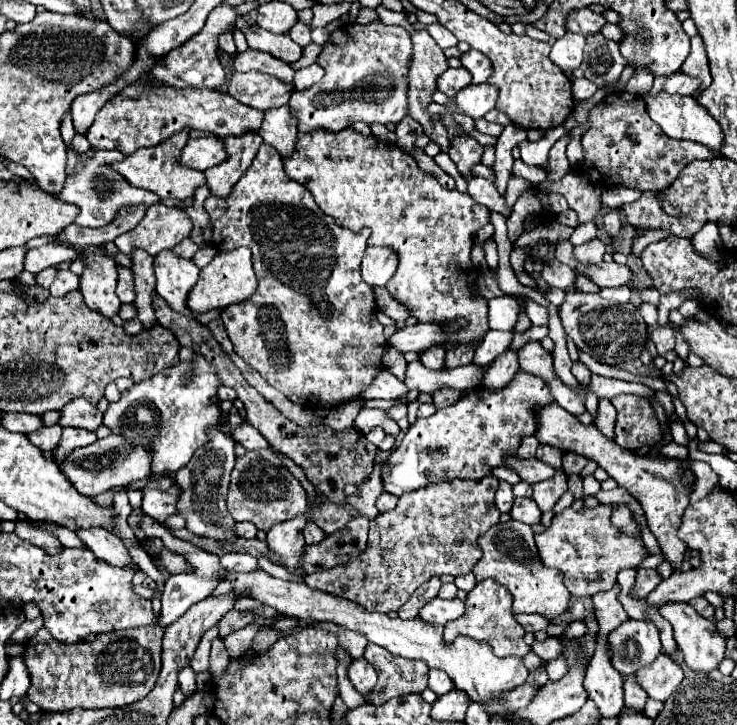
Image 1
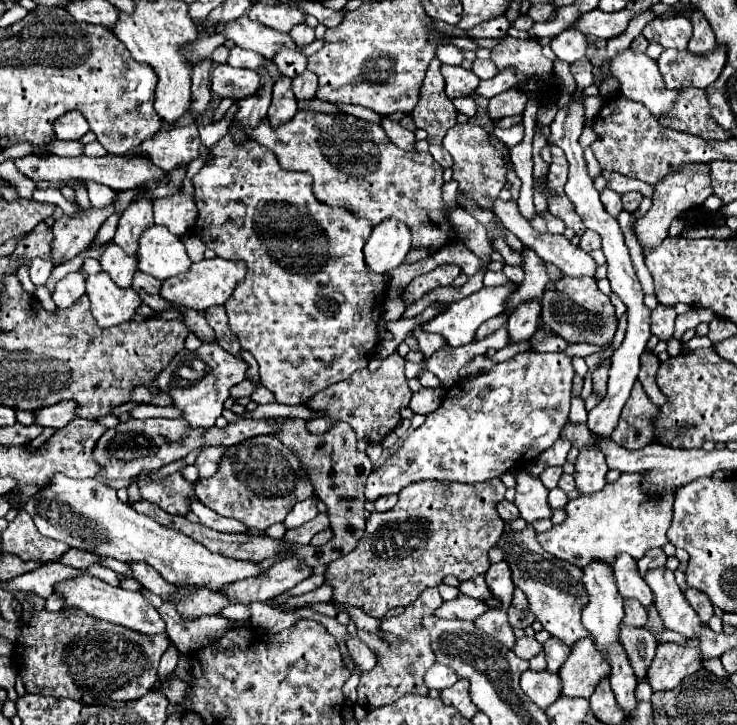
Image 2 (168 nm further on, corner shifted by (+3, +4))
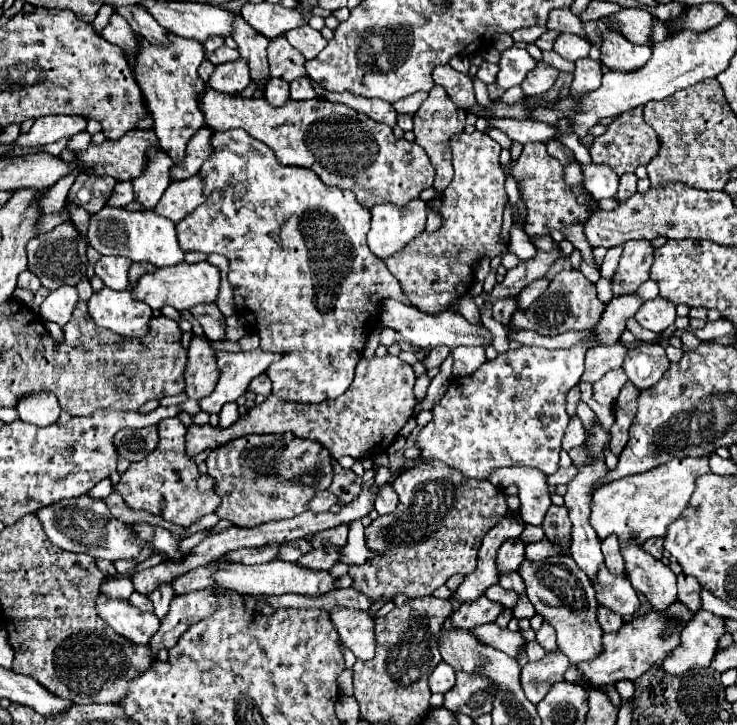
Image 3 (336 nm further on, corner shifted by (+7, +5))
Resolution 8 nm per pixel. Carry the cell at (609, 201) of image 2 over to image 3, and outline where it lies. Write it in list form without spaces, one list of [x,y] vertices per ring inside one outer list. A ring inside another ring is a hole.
[[[590,162],[590,164],[580,164],[580,168],[582,174],[586,176],[584,188],[594,196],[594,200],[616,198],[620,176],[610,166]]]

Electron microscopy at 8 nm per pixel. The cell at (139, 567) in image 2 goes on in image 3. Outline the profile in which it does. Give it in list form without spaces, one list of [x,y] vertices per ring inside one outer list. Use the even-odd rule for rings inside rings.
[[[164,584],[164,586],[160,586],[158,590],[154,590],[154,592],[150,594],[150,600],[152,600],[152,604],[154,604],[154,614],[162,620],[162,618],[166,616],[166,612],[168,612],[170,600],[172,600],[172,588],[170,588],[170,584]]]

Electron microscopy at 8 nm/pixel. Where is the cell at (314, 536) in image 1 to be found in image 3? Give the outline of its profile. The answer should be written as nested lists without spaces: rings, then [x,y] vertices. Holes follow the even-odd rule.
[[[342,524],[338,528],[330,528],[330,530],[314,534],[312,544],[314,544],[314,548],[324,548],[324,546],[330,546],[330,544],[344,546],[346,538],[348,538],[348,524]]]

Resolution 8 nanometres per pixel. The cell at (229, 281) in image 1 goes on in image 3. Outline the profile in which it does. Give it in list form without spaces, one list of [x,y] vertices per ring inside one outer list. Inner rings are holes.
[[[198,262],[198,264],[176,264],[174,268],[162,268],[152,274],[140,276],[136,286],[132,288],[132,294],[136,300],[146,302],[152,310],[160,310],[164,306],[174,306],[176,310],[188,310],[196,304],[202,302],[214,302],[218,296],[220,288],[220,272],[216,266],[208,262]]]

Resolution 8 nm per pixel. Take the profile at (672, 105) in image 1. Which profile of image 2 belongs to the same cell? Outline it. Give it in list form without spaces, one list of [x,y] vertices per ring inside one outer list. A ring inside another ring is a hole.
[[[626,49],[626,51],[622,51],[620,55],[616,55],[612,59],[610,71],[618,77],[618,81],[622,85],[620,93],[626,99],[632,99],[632,101],[638,101],[638,103],[646,105],[646,109],[650,109],[650,113],[654,115],[656,121],[664,121],[668,117],[668,113],[674,107],[674,101],[676,101],[676,97],[678,97],[680,91],[666,89],[666,85],[662,81],[662,75],[658,71],[656,61],[652,61],[646,53],[634,53],[632,49]]]

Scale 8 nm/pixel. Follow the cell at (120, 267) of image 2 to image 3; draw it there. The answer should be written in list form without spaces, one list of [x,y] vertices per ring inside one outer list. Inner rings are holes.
[[[102,256],[96,266],[94,272],[96,276],[104,282],[104,286],[112,288],[112,290],[126,290],[128,284],[128,268],[130,268],[130,260],[126,260],[124,256]]]

